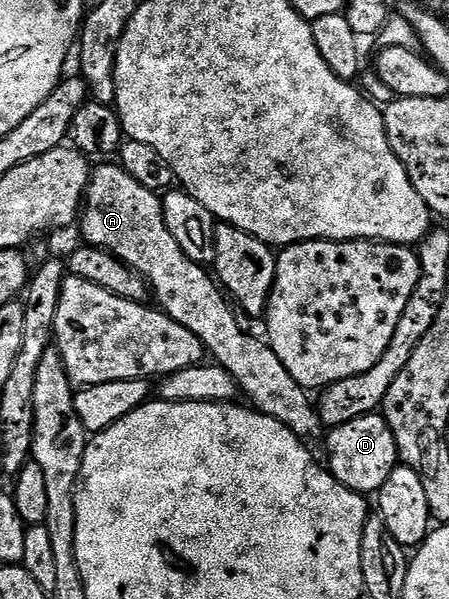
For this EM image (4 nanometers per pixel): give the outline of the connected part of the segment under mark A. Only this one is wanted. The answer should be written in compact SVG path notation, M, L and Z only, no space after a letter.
M101 166L89 175L89 186L85 189L83 209L79 214L79 227L86 243L90 246L100 246L109 251L110 254L124 260L134 272L145 279L146 287L157 297L156 305L165 311L166 316L175 320L175 324L183 324L187 332L195 332L199 340L206 348L208 357L218 366L222 366L235 380L238 391L246 394L248 405L261 414L271 416L279 420L295 436L302 440L309 438L320 439L323 434L321 421L317 416L314 399L310 391L306 390L283 368L283 360L275 356L275 352L269 347L268 341L256 338L248 334L241 327L242 319L238 311L231 305L230 299L223 293L222 287L215 281L214 275L206 267L197 262L192 262L175 244L175 236L167 232L167 224L163 220L163 208L161 198L153 195L143 183L137 178L132 178L125 170L117 166Z

